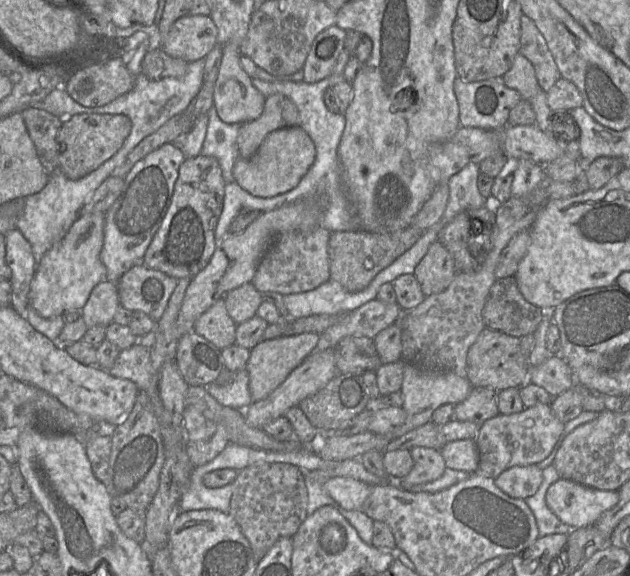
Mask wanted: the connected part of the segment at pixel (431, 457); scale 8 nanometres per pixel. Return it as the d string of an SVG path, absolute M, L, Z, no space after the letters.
M413 447L409 451L414 462L413 468L406 477L400 479L400 484L398 484L399 487L407 490L407 488L413 485L431 482L442 476L446 469L446 465L439 450L428 447Z

